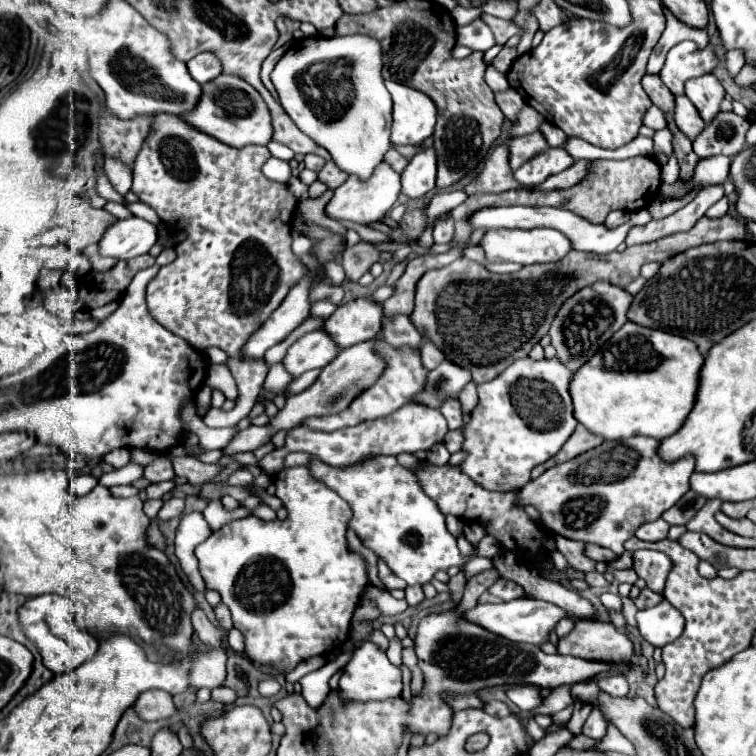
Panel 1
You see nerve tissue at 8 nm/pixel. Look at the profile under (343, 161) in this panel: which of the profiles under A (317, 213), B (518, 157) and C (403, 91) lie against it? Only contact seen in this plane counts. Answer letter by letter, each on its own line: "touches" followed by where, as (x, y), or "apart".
A: apart
B: apart
C: touches (392, 111)

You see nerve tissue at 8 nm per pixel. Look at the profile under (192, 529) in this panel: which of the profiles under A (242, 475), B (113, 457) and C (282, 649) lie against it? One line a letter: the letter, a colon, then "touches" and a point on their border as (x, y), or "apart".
A: apart
B: apart
C: touches (198, 561)

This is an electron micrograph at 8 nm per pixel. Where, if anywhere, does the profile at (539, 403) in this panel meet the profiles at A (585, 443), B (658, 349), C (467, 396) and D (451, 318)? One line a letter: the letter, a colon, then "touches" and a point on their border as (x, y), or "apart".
A: touches (556, 453)
B: touches (571, 399)
C: touches (477, 400)
D: touches (504, 369)

